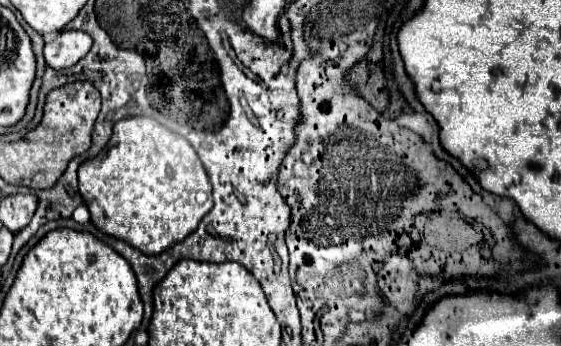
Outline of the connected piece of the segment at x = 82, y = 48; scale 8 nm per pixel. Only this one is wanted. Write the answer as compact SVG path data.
M61 31L53 41L45 43L43 57L53 69L73 67L91 49L93 39L85 31Z

